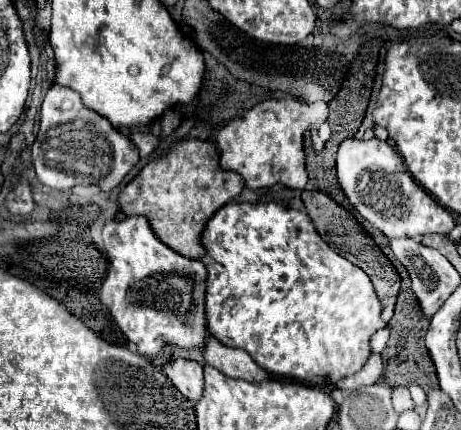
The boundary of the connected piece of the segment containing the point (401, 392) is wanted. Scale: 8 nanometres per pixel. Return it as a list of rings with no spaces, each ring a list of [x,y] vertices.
[[[395,387],[393,389],[393,405],[401,413],[405,409],[413,409],[413,399],[405,387]]]

